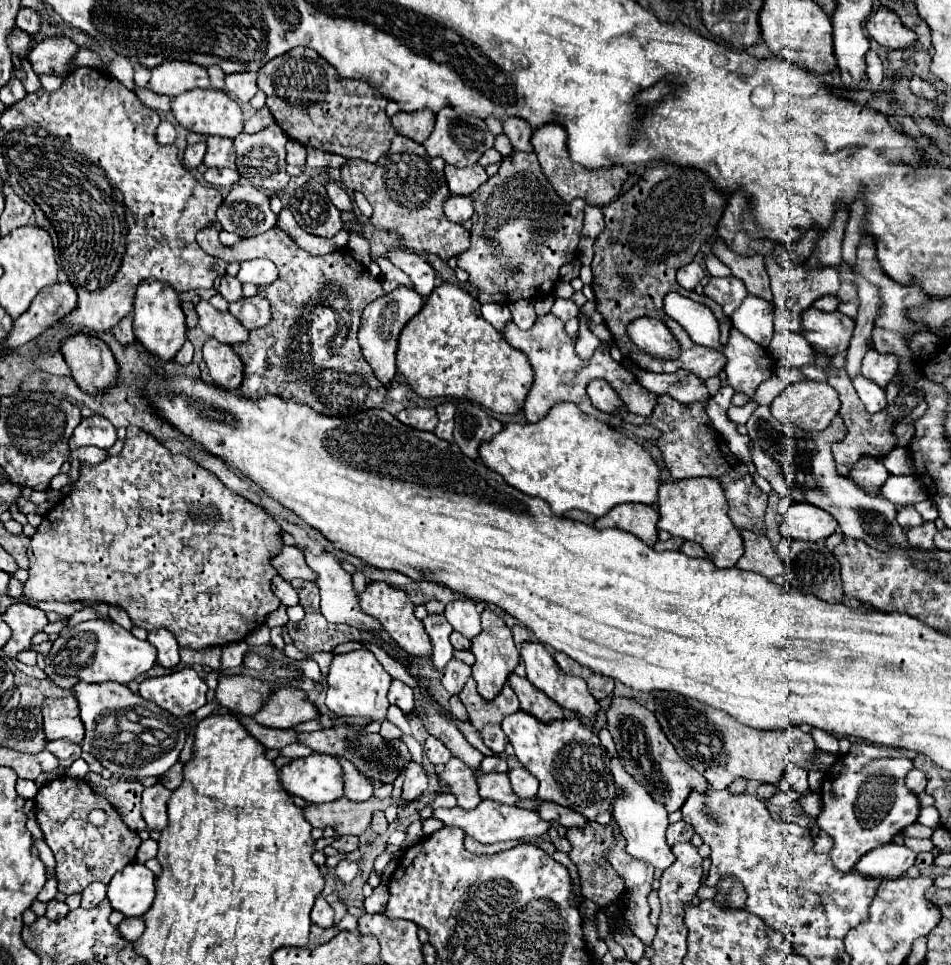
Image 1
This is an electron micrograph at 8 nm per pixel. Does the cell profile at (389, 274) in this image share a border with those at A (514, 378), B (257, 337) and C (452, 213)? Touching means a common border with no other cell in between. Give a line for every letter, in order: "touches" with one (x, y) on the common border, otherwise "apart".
A: apart
B: touches (382, 286)
C: apart

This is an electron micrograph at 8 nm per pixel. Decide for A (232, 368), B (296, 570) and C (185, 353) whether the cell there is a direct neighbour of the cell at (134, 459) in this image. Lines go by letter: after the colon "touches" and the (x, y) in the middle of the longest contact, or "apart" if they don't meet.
A: apart
B: touches (274, 558)
C: apart

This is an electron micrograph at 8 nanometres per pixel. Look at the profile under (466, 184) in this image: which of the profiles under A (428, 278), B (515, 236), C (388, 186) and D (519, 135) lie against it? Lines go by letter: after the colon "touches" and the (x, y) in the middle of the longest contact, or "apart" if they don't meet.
A: apart
B: touches (480, 186)
C: touches (446, 180)
D: apart

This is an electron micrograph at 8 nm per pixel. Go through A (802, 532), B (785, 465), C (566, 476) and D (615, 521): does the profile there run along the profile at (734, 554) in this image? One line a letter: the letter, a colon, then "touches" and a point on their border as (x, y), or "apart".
A: apart
B: apart
C: touches (657, 494)
D: touches (658, 517)

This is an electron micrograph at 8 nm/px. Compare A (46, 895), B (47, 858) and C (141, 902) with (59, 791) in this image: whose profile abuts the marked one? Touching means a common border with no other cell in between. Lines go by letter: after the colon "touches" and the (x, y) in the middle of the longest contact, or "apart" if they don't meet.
A: touches (56, 883)
B: touches (52, 854)
C: touches (120, 869)

